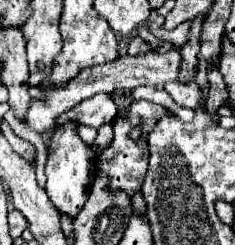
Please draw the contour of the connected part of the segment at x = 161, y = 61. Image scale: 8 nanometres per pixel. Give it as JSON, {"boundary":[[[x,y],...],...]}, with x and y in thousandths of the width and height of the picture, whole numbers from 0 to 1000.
{"boundary":[[[736,196],[719,212],[626,212],[626,220],[600,220],[600,229],[523,229],[523,237],[498,237],[489,253],[464,253],[464,261],[438,261],[438,269],[387,269],[387,278],[353,278],[353,294],[336,294],[336,310],[319,310],[294,343],[277,343],[268,359],[209,359],[209,367],[183,367],[174,376],[191,384],[191,408],[132,408],[132,433],[123,433],[123,457],[115,457],[115,482],[106,482],[106,506],[149,531],[149,539],[191,539],[209,531],[217,514],[234,514],[234,482],[311,441],[319,424],[370,408],[379,392],[396,384],[421,384],[421,376],[447,376],[447,384],[481,384],[489,367],[557,367],[574,351],[600,351],[600,343],[634,343],[634,351],[694,351],[702,335],[719,327],[753,327],[762,310],[762,261],[770,261],[770,237],[762,237],[762,212]]]}

